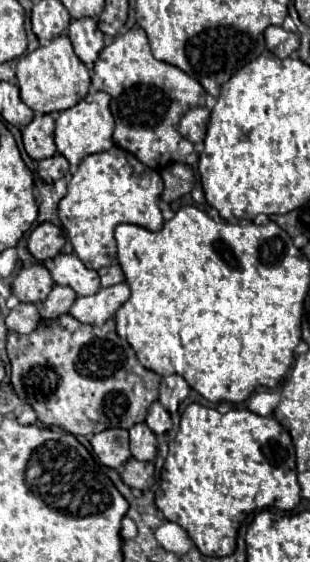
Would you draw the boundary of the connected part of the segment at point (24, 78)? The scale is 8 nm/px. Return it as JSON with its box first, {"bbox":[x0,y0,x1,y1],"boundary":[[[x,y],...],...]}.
{"bbox":[17,35,91,113],"boundary":[[[59,35],[49,45],[19,57],[17,81],[23,103],[37,113],[55,113],[77,105],[87,95],[91,85],[89,71],[81,59],[77,59],[67,35]]]}

